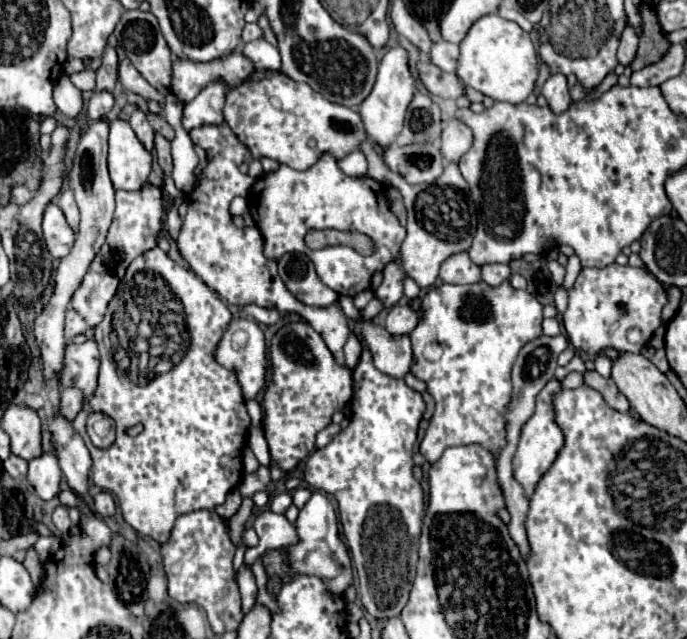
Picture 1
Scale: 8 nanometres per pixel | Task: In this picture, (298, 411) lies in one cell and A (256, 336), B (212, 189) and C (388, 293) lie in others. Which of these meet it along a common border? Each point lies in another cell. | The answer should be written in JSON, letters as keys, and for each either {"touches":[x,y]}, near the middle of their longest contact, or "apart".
{"A":{"touches":[267,357]},"B":{"touches":[323,341]},"C":"apart"}

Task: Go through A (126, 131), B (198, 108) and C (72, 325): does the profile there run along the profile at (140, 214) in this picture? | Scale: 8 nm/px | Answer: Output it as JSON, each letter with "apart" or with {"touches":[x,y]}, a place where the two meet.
{"A":{"touches":[128,189]},"B":"apart","C":{"touches":[81,316]}}

